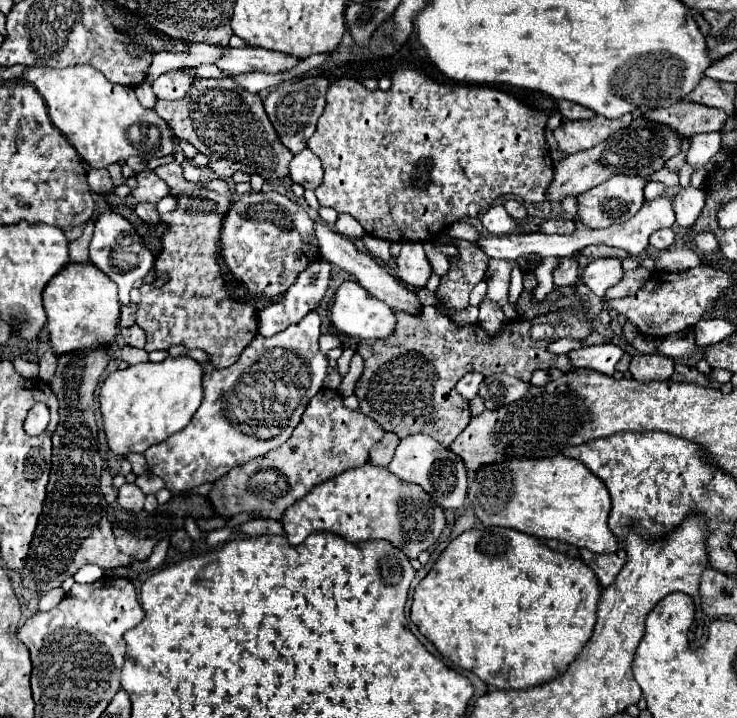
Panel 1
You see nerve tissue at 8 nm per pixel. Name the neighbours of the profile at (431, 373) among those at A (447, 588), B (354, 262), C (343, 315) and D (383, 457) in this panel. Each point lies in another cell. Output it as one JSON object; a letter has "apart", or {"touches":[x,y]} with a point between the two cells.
{"A":"apart","B":{"touches":[408,312]},"C":{"touches":[388,334]},"D":{"touches":[395,433]}}

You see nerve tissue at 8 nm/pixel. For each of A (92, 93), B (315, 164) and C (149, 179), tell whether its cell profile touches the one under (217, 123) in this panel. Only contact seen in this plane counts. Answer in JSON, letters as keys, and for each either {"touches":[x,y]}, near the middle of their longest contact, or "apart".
{"A":{"touches":[167,122]},"B":{"touches":[289,167]},"C":"apart"}

